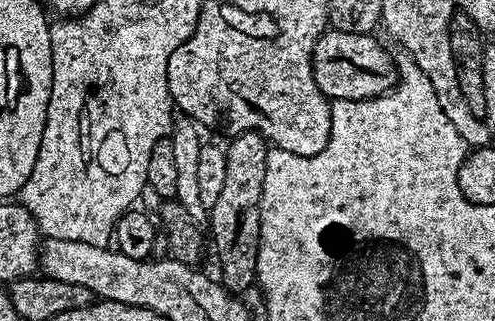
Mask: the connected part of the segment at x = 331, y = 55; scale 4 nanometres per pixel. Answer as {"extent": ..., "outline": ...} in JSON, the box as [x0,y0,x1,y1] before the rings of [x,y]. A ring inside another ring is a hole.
{"extent":[313,30,398,100],"outline":[[[326,30],[315,42],[313,51],[313,73],[315,74],[315,86],[324,96],[334,100],[370,100],[376,96],[381,96],[384,92],[392,92],[398,79],[397,62],[394,53],[389,53],[383,45],[377,41],[376,35],[370,34],[343,34]]]}

